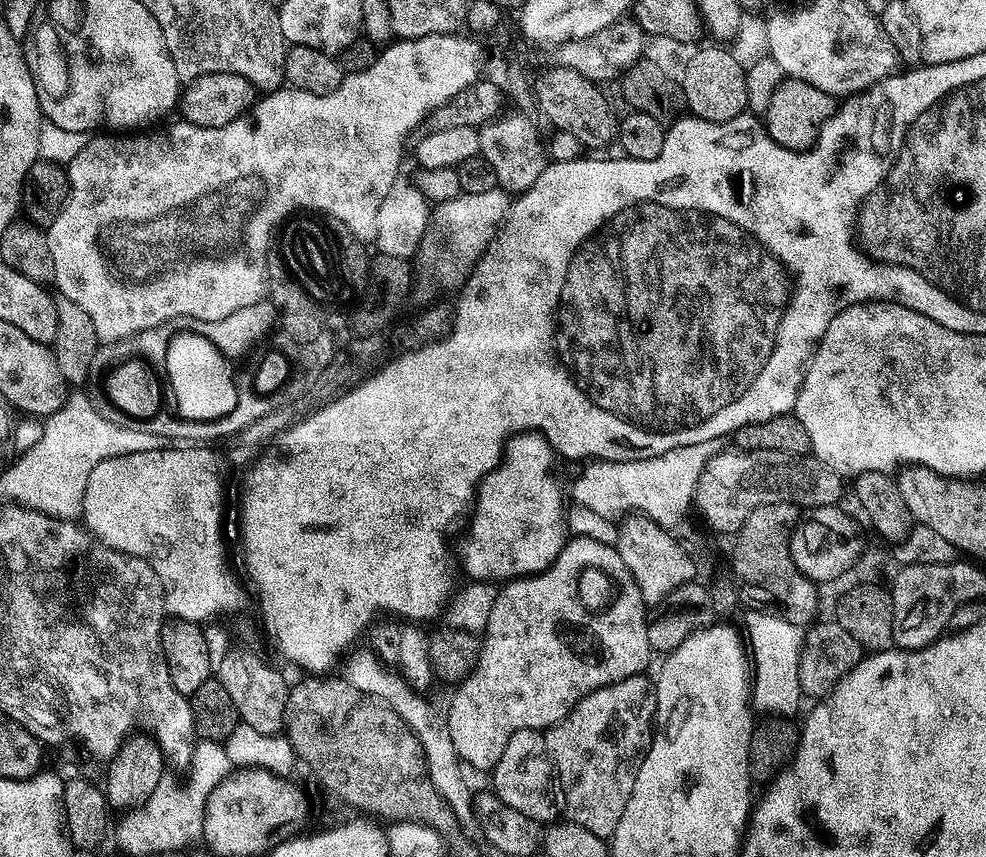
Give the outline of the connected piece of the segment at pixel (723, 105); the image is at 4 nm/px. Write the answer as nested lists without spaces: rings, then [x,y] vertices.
[[[712,46],[716,48],[697,47],[692,57],[684,64],[684,73],[678,76],[678,83],[682,93],[682,100],[688,103],[687,111],[691,115],[697,116],[700,120],[714,122],[715,124],[728,124],[732,118],[738,117],[746,112],[748,103],[746,102],[746,78],[744,77],[745,65],[736,61],[736,56],[732,52],[727,52],[727,47]]]

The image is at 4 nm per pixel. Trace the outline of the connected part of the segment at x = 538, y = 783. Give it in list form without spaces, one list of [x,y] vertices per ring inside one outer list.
[[[641,674],[622,678],[622,682],[594,690],[582,697],[570,714],[558,723],[543,730],[527,728],[514,734],[514,738],[506,742],[506,750],[502,750],[502,758],[498,758],[496,765],[490,769],[491,791],[499,800],[506,802],[506,806],[514,806],[514,810],[534,821],[568,821],[600,837],[611,838],[618,826],[618,818],[622,818],[622,810],[626,810],[626,798],[630,798],[634,790],[634,778],[648,753],[648,747],[652,745],[656,689],[653,681],[646,677]]]

